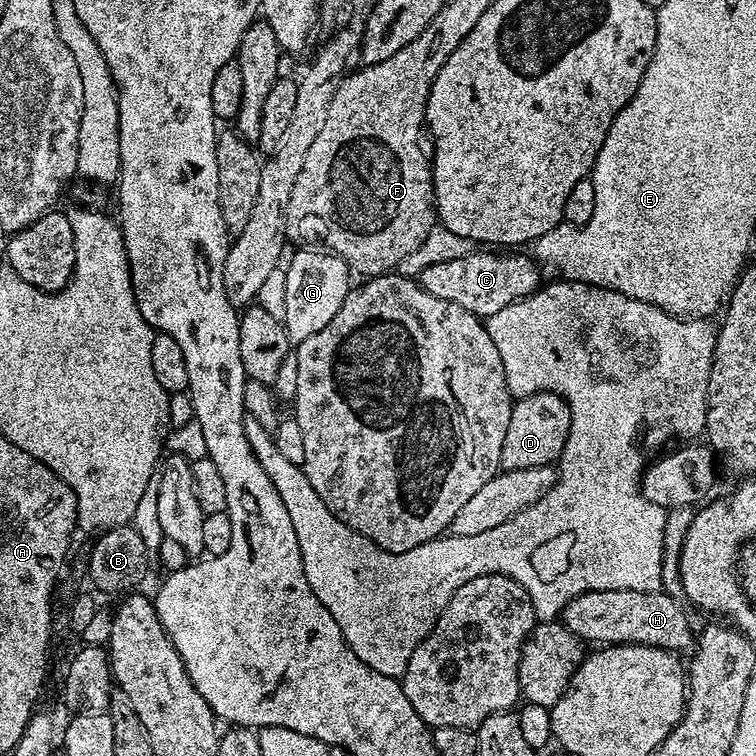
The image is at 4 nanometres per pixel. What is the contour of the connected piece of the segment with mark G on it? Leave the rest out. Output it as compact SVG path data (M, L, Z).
M299 249L289 264L287 261L285 267L287 274L286 306L282 319L289 339L296 344L328 325L330 319L334 318L334 314L341 309L342 302L352 289L351 271L341 258L324 252L318 254L312 251L316 250Z

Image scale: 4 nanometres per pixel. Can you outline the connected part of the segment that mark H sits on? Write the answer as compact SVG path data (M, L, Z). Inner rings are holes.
M596 591L572 599L560 615L563 627L583 643L596 646L631 644L681 654L695 647L696 634L675 597L667 592Z

